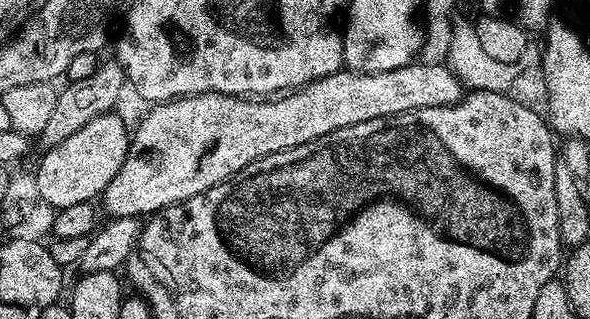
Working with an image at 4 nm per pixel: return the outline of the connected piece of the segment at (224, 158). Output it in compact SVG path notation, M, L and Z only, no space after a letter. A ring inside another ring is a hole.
M413 63L394 71L377 73L354 73L345 67L338 73L331 73L301 89L276 95L271 99L235 97L225 93L197 93L194 97L175 97L172 101L161 101L149 108L152 110L141 119L137 129L131 130L128 157L122 167L118 167L118 175L114 175L114 179L110 179L104 189L102 209L112 219L147 219L174 203L182 203L194 195L202 195L202 191L230 179L238 171L266 155L274 155L290 147L302 147L302 143L310 143L342 127L354 127L354 123L366 123L370 119L393 117L399 113L413 113L416 109L426 107L446 107L461 100L465 93L465 86L447 64L428 66Z

